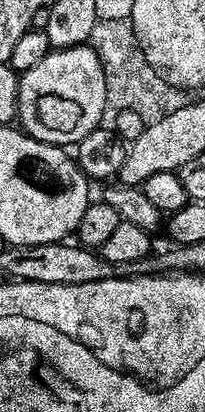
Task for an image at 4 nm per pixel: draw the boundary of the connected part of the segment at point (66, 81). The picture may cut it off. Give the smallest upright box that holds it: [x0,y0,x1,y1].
[16,43,109,146]

